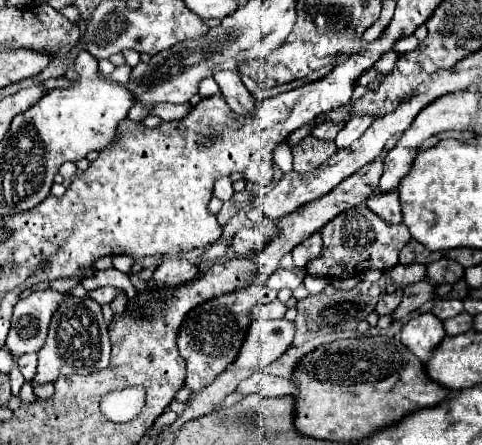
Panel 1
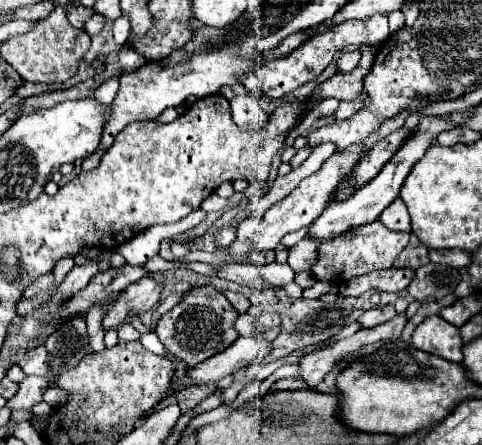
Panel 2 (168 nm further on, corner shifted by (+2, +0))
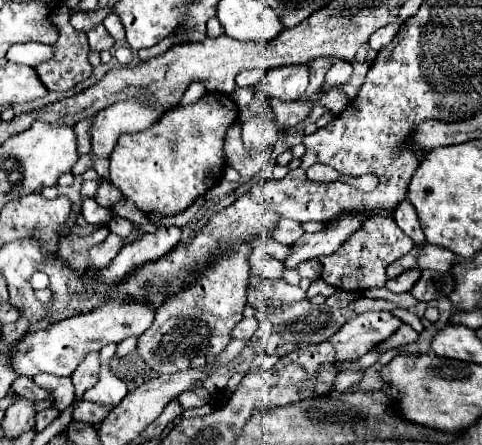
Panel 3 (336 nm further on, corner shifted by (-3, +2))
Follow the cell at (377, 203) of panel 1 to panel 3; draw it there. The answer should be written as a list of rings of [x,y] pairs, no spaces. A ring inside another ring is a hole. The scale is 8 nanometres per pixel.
[[[402,201],[394,213],[392,213],[394,221],[398,223],[398,227],[412,239],[414,245],[424,245],[424,233],[420,229],[420,223],[418,223],[418,215],[416,215],[416,209],[408,203],[408,201]]]

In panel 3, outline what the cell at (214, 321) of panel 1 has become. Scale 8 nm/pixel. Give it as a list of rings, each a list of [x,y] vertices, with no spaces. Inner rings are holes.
[[[254,243],[234,247],[234,251],[210,265],[194,285],[168,299],[160,311],[156,311],[152,327],[138,337],[136,345],[136,353],[150,371],[158,375],[184,371],[190,367],[192,357],[204,355],[214,359],[230,343],[230,331],[242,319],[242,311],[246,307],[246,289],[250,277],[248,257],[252,249]]]

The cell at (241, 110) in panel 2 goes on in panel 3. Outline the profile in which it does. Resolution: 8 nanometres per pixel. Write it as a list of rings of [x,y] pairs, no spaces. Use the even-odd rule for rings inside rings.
[[[254,115],[250,123],[242,125],[242,141],[244,149],[250,155],[266,151],[278,139],[278,127],[268,115]]]

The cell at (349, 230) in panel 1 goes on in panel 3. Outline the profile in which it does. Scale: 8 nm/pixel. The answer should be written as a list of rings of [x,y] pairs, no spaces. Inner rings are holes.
[[[372,215],[368,217],[358,231],[354,231],[342,247],[328,255],[320,257],[322,263],[322,279],[328,285],[334,285],[336,289],[344,291],[364,291],[370,287],[384,287],[386,285],[386,267],[394,263],[396,259],[404,257],[412,249],[412,241],[404,231],[396,225],[392,217],[382,217],[382,215]]]

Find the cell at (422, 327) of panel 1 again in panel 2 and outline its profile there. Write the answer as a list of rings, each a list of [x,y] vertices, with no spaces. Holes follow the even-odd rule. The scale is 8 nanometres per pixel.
[[[431,315],[415,327],[411,335],[411,345],[453,363],[459,363],[463,357],[461,355],[463,341],[461,341],[459,329],[443,321],[439,315]]]

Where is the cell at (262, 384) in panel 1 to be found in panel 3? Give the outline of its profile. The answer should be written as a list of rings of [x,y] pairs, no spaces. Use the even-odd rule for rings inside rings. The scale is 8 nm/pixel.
[[[404,325],[392,337],[388,337],[388,341],[378,343],[378,347],[380,347],[380,351],[386,351],[386,349],[392,349],[392,347],[402,347],[402,345],[414,343],[416,339],[418,339],[418,333],[410,325]]]

